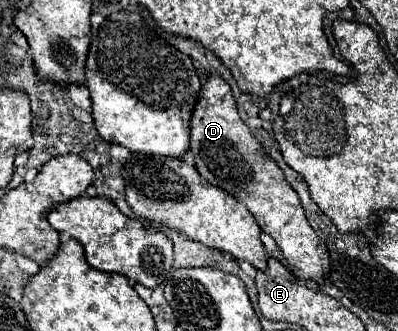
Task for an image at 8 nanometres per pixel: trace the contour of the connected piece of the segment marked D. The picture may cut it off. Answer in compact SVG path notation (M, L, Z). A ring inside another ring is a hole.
M210 76L206 80L190 122L190 134L190 150L196 158L196 168L202 178L226 190L250 210L262 232L270 234L276 240L290 270L302 282L324 280L332 270L326 244L308 224L300 204L300 196L286 182L280 166L262 148L250 128L240 120L232 90L222 78Z

